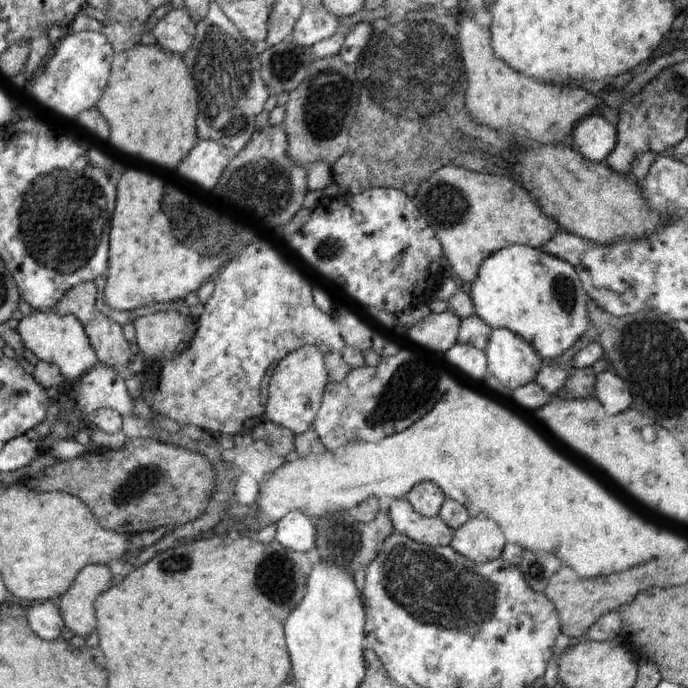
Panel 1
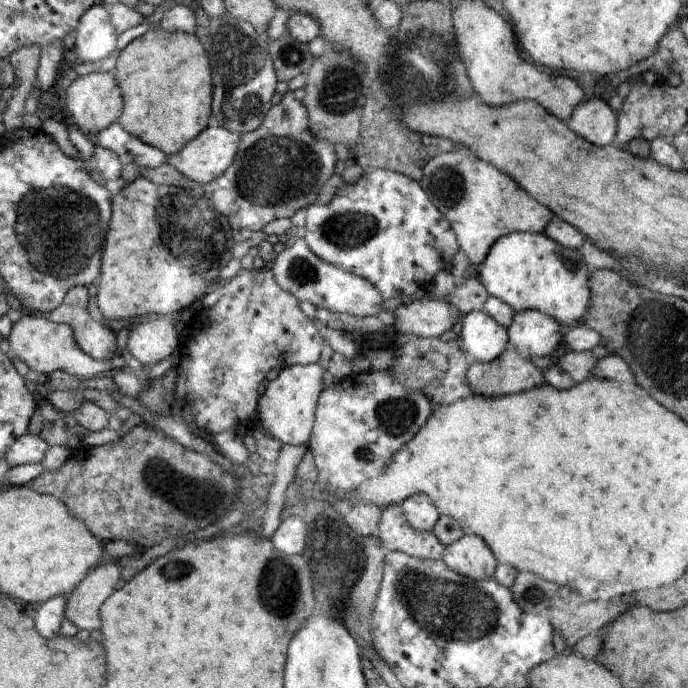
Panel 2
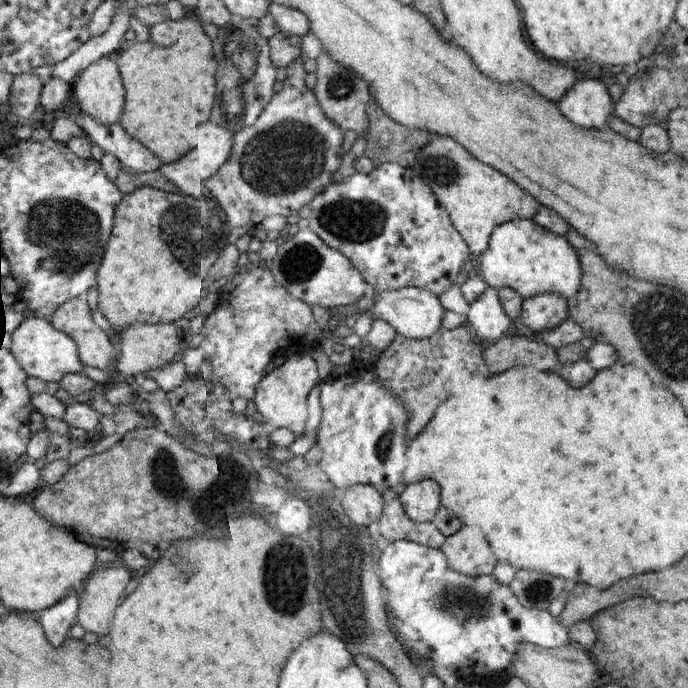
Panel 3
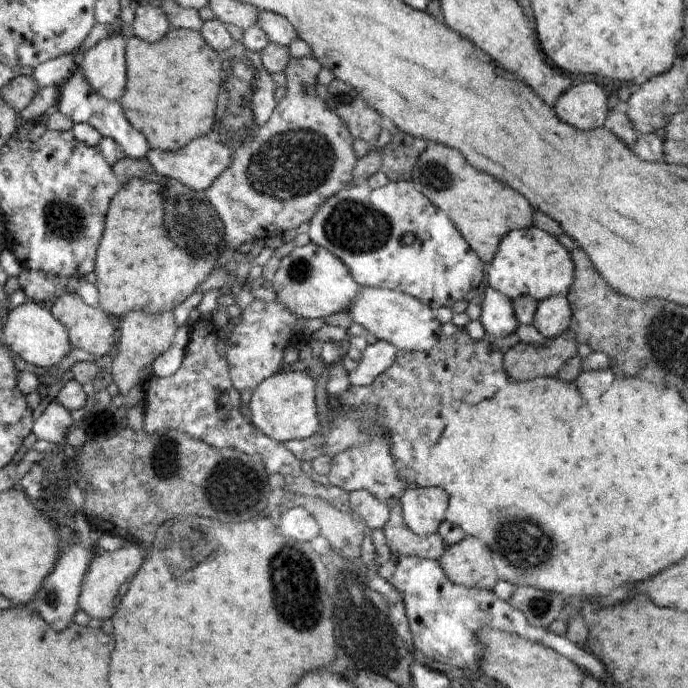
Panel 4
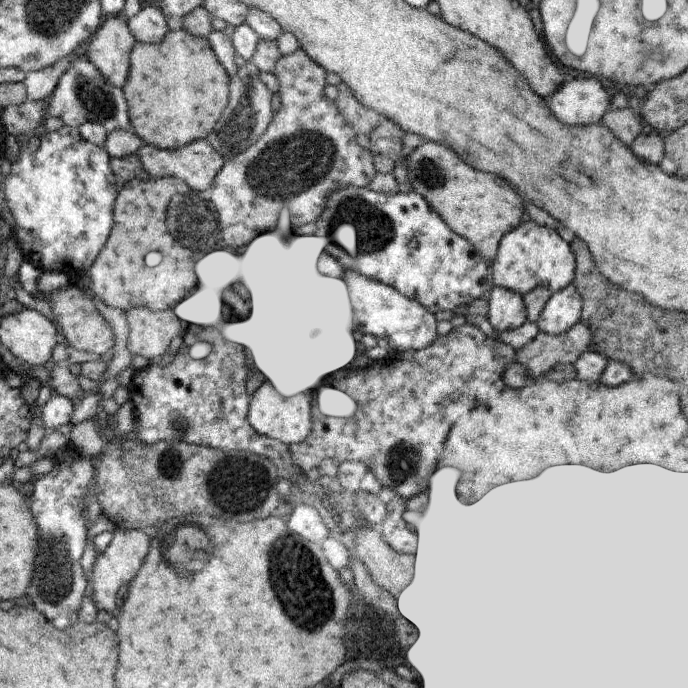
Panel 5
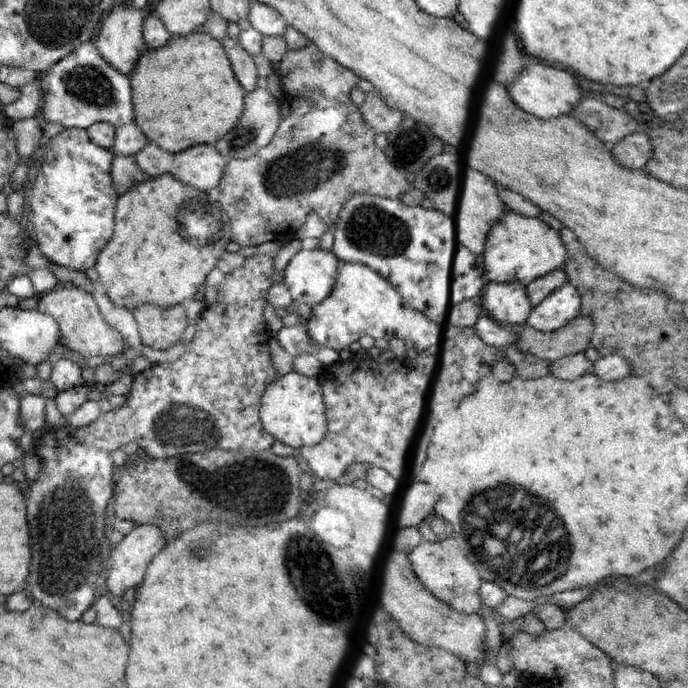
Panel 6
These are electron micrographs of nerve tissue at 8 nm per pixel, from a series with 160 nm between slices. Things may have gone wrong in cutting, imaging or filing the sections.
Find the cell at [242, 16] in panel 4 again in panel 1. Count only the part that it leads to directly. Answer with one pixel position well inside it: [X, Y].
[251, 15]

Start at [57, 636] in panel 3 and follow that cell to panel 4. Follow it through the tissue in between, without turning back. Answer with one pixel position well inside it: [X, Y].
[59, 598]

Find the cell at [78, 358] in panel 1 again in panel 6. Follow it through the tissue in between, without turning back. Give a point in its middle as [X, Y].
[29, 336]

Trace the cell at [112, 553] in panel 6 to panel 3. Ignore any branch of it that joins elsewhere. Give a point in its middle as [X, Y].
[100, 597]

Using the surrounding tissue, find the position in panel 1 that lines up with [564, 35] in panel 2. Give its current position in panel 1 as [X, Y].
[560, 42]

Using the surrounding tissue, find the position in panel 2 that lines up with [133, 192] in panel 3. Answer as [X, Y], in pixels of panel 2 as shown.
[131, 182]

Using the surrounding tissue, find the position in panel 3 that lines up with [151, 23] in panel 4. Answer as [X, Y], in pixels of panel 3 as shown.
[153, 33]

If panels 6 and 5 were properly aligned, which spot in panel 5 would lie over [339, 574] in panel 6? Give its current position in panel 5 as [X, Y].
[315, 568]

